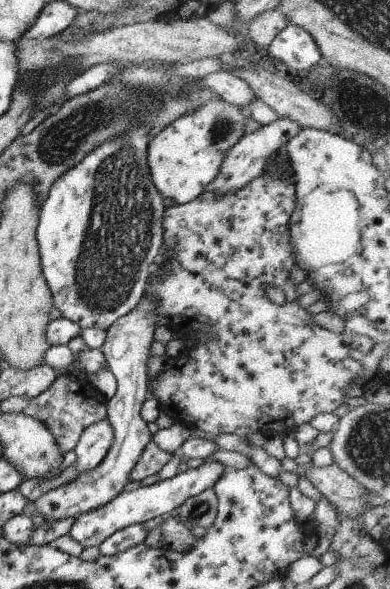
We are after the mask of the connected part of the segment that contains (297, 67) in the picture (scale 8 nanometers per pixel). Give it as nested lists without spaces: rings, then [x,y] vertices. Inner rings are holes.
[[[288,24],[265,51],[281,61],[286,73],[303,75],[323,62],[321,51],[310,32],[299,25]]]

